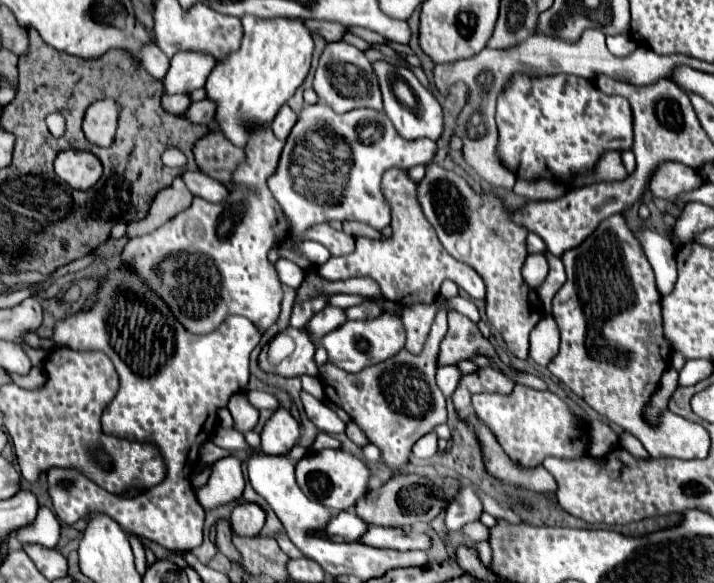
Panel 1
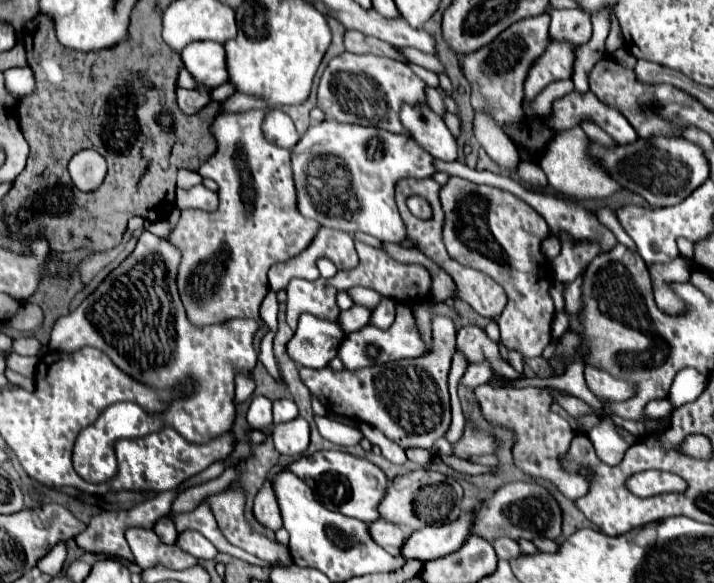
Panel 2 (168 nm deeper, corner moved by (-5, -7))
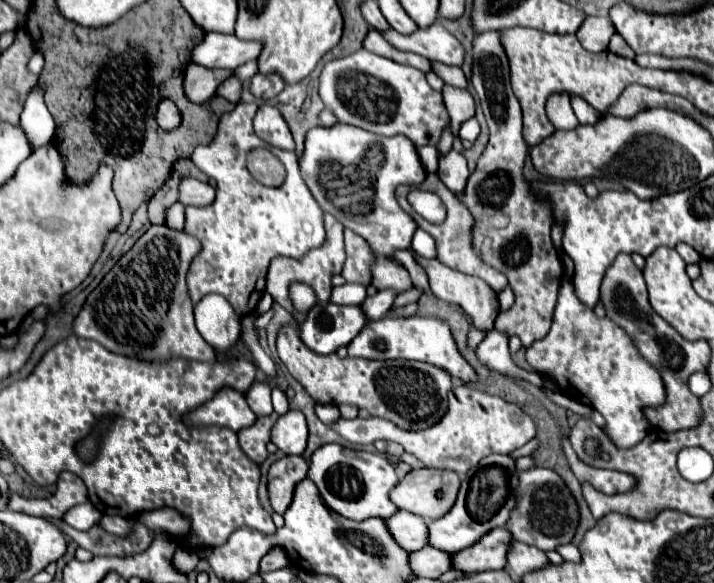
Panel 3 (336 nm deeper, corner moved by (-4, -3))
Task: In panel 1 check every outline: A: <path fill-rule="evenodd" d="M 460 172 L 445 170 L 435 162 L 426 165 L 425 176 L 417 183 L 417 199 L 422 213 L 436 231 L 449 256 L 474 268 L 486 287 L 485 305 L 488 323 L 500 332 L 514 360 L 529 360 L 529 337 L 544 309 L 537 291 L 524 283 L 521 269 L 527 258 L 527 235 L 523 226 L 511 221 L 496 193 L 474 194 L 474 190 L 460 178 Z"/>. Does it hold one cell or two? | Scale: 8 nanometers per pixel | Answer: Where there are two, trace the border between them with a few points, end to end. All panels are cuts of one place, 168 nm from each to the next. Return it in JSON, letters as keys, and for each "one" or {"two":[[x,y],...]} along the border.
{"A":"one"}

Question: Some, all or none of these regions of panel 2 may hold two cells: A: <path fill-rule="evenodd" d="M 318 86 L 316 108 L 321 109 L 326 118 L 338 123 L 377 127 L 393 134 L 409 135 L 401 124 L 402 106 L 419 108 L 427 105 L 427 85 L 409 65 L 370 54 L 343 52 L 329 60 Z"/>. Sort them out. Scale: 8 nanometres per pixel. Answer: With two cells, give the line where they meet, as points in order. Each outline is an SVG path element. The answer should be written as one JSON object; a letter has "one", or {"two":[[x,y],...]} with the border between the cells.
{"A":"one"}

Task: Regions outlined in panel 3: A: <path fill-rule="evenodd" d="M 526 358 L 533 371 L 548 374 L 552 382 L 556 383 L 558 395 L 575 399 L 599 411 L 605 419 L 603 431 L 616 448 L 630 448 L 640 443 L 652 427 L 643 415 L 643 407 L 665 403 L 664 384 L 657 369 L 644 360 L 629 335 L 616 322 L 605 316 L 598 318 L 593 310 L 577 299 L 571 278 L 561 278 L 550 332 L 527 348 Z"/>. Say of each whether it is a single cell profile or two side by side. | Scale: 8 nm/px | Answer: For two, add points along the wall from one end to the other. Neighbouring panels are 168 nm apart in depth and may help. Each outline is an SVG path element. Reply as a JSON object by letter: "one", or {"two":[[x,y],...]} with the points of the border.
{"A":"one"}

